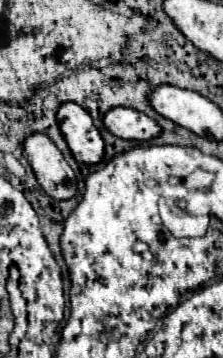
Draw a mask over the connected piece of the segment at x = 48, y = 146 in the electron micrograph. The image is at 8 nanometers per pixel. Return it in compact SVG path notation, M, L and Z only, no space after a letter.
M29 134L23 140L23 156L31 164L41 188L55 200L67 200L77 192L77 180L63 154L45 134Z

